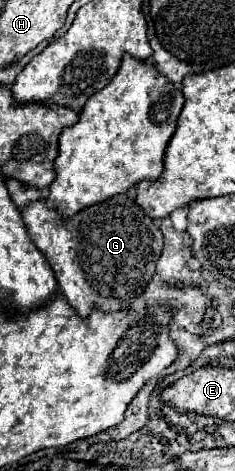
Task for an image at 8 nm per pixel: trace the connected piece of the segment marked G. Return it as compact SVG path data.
M119 194L85 208L67 222L47 208L45 200L29 204L21 214L29 238L51 264L61 294L81 318L87 318L93 308L103 312L127 310L155 274L163 234L137 206L133 194Z

